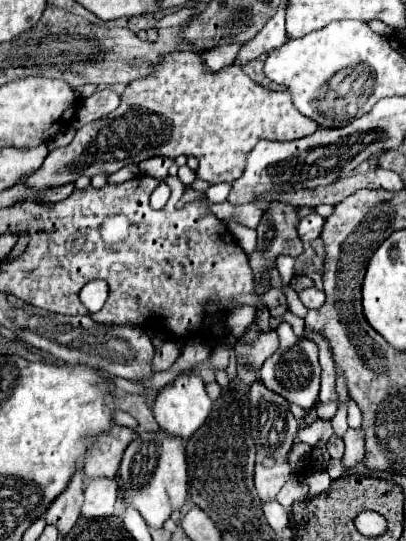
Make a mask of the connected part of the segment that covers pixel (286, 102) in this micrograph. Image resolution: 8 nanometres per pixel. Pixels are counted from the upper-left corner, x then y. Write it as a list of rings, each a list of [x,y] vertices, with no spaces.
[[[171,51],[165,57],[161,57],[153,73],[149,73],[147,77],[139,77],[125,87],[125,91],[121,93],[121,105],[113,113],[81,127],[75,139],[71,141],[71,145],[51,151],[37,171],[21,177],[21,183],[37,191],[55,189],[67,183],[75,183],[79,175],[85,175],[85,177],[111,175],[119,171],[123,165],[141,163],[143,159],[149,159],[155,155],[165,155],[165,157],[193,155],[199,159],[199,171],[197,171],[199,179],[211,185],[223,183],[223,181],[231,183],[235,181],[235,177],[241,177],[241,169],[245,169],[245,157],[249,149],[255,147],[257,141],[301,139],[305,135],[311,135],[315,129],[317,129],[317,123],[313,123],[309,117],[301,115],[293,107],[291,95],[287,91],[273,93],[257,85],[237,65],[229,65],[221,69],[219,73],[209,73],[203,67],[201,57],[197,53]]]

